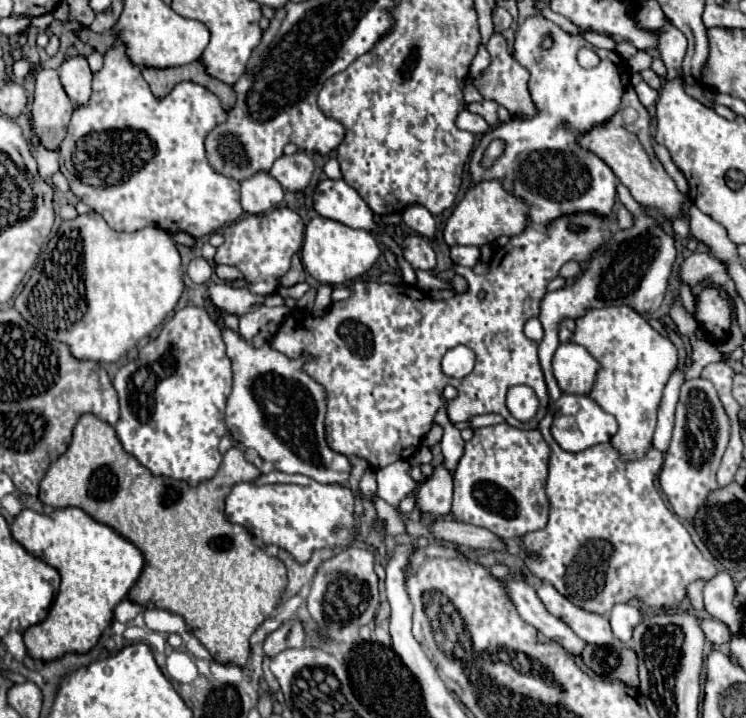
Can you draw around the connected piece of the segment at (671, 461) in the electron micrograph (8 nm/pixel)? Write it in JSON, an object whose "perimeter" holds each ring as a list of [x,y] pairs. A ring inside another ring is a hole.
{"perimeter":[[[693,378],[685,380],[679,394],[675,412],[675,428],[671,444],[665,452],[665,462],[659,474],[661,490],[665,492],[675,514],[687,522],[693,522],[695,512],[705,504],[711,490],[717,488],[715,472],[721,464],[723,452],[729,442],[729,416],[717,396],[717,390],[709,380]]]}

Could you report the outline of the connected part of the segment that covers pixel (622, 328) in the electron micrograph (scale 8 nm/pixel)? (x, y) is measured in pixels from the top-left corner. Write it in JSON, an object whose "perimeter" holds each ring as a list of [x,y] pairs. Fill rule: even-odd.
{"perimeter":[[[629,306],[589,310],[577,320],[571,340],[585,346],[587,352],[601,364],[589,396],[619,422],[619,432],[611,438],[613,448],[625,460],[641,458],[651,448],[661,394],[669,376],[677,368],[677,348]]]}

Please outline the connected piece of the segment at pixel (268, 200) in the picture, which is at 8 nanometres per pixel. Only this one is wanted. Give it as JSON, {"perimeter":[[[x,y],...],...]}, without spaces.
{"perimeter":[[[257,172],[241,182],[241,206],[247,214],[263,214],[275,208],[283,200],[283,194],[281,184],[267,172]]]}

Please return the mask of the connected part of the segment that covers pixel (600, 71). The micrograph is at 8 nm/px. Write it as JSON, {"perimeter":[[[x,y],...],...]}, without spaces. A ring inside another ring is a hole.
{"perimeter":[[[539,16],[527,18],[519,26],[515,34],[513,58],[531,74],[529,92],[537,114],[529,120],[513,118],[485,132],[469,160],[471,182],[477,184],[483,180],[499,180],[509,194],[529,204],[527,220],[537,228],[545,228],[545,224],[561,214],[597,212],[609,216],[617,196],[617,178],[599,156],[581,148],[578,140],[583,133],[607,121],[619,110],[621,96],[627,88],[627,80],[631,78],[625,60],[617,52],[599,50],[583,36],[571,36],[557,24]],[[545,36],[553,38],[551,48],[543,48],[541,42]],[[583,46],[601,56],[599,66],[591,70],[579,66],[577,52]],[[495,138],[505,140],[507,148],[495,166],[485,170],[481,166],[481,158],[489,142]]]}

